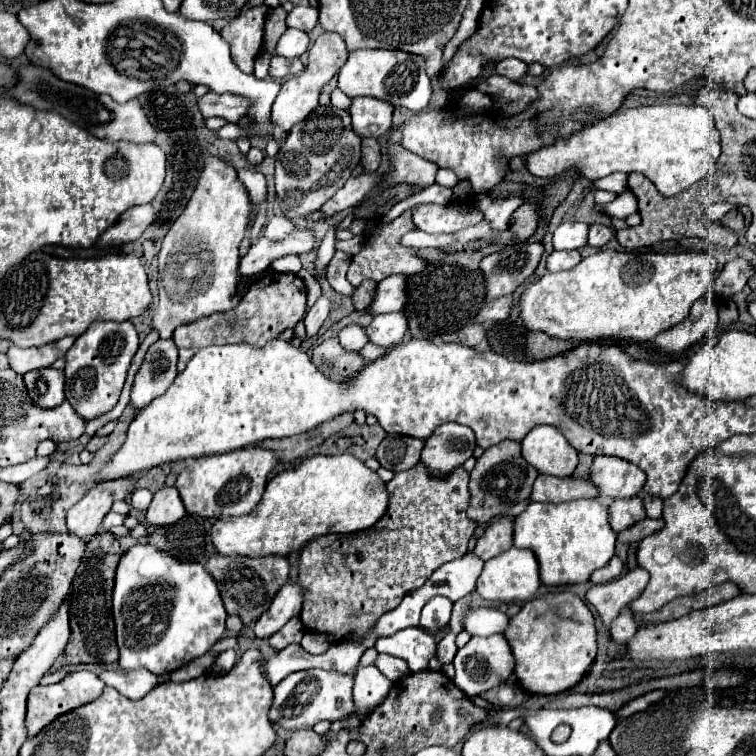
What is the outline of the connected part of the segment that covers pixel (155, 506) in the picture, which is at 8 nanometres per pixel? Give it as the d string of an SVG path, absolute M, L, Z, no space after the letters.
M164 486L156 490L152 504L148 506L146 520L154 526L168 526L186 514L176 486Z

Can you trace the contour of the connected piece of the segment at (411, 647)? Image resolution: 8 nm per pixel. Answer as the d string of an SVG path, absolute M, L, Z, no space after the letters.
M410 626L394 636L378 638L374 648L380 654L392 654L406 660L410 672L422 672L428 668L428 662L436 656L438 640L428 630L422 630L420 626Z

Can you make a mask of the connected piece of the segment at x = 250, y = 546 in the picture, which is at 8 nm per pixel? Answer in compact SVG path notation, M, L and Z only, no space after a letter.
M336 454L336 456L310 456L306 458L298 468L284 470L276 474L264 492L264 498L258 504L258 512L250 516L238 516L238 518L220 518L212 526L212 542L216 550L224 556L240 554L240 556L284 556L288 558L292 552L300 552L302 546L322 534L334 532L334 534L350 534L360 532L370 526L374 526L382 514L386 514L388 506L388 494L386 494L386 482L380 480L380 476L370 470L362 460L354 458L352 454Z

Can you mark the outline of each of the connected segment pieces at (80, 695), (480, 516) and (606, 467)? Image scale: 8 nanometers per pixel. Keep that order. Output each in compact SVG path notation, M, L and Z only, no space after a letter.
M86 670L72 672L64 680L56 682L56 684L50 684L50 686L34 686L30 690L30 694L28 694L28 716L26 716L28 736L38 734L56 716L60 716L60 714L64 714L68 710L74 710L74 708L78 708L82 704L88 704L92 700L96 700L102 694L102 688L104 688L104 682L94 672L86 672Z
M504 440L496 446L490 446L478 458L476 468L470 472L470 506L466 510L468 518L478 524L486 524L496 516L506 514L516 502L522 502L530 496L536 476L538 470L522 458L518 442Z
M596 456L590 478L598 486L600 496L610 498L636 496L646 482L646 474L638 466L616 456Z

